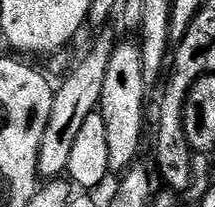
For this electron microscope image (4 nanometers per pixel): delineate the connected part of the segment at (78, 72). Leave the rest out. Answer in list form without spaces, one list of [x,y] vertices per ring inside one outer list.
[[[103,32],[95,40],[91,53],[60,82],[54,89],[53,110],[45,126],[39,151],[39,175],[44,181],[62,177],[69,166],[69,153],[77,139],[77,133],[89,114],[93,114],[101,102],[101,89],[105,84],[105,70],[109,70],[109,58],[113,54],[117,37],[111,32]]]

